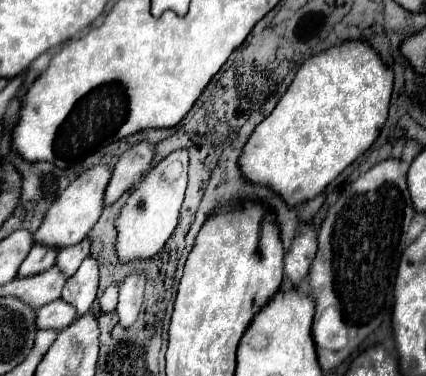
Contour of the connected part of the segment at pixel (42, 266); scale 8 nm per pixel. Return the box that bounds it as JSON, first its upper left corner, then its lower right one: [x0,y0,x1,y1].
[17,244,57,278]

